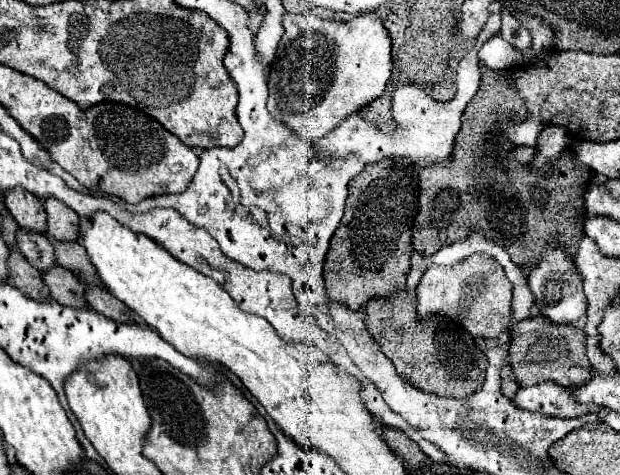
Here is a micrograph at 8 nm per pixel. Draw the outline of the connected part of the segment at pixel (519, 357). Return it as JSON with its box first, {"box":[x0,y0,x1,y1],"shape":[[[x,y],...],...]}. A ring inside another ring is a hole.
{"box":[509,316,593,388],"shape":[[[535,316],[511,326],[509,360],[519,386],[555,382],[563,388],[579,388],[593,378],[593,368],[585,354],[585,332],[575,326],[553,324],[545,316]]]}

